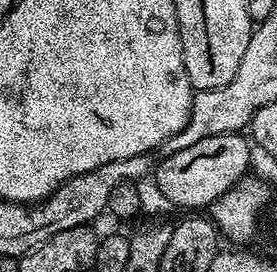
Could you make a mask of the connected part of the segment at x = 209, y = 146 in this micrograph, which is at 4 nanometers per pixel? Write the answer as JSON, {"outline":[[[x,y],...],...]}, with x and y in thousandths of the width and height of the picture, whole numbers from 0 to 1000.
{"outline":[[[874,489],[755,500],[755,515],[711,515],[686,544],[599,570],[588,599],[552,625],[560,684],[603,743],[664,757],[664,776],[718,779],[762,761],[812,706],[827,706],[895,636],[913,537]]]}

